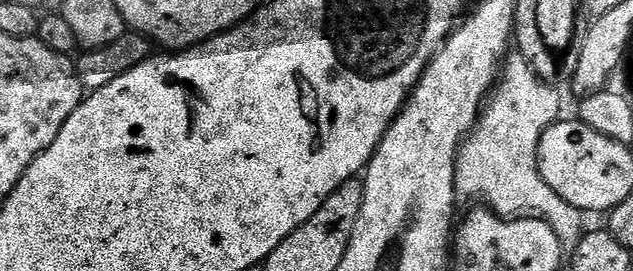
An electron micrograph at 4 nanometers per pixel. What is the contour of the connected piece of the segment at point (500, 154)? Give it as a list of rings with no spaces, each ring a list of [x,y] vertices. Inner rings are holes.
[[[513,52],[504,59],[499,71],[499,81],[494,85],[483,109],[477,125],[473,127],[473,133],[462,141],[461,149],[457,151],[457,163],[455,168],[455,188],[457,197],[463,203],[473,202],[478,198],[478,203],[487,204],[488,209],[502,218],[520,218],[532,216],[542,218],[547,225],[557,233],[557,239],[566,247],[576,247],[583,237],[581,230],[582,211],[569,206],[567,200],[560,198],[543,180],[543,176],[537,170],[537,149],[543,132],[547,132],[549,126],[554,126],[562,117],[561,98],[557,95],[556,85],[542,82],[533,74],[533,69],[523,60],[523,56]]]

